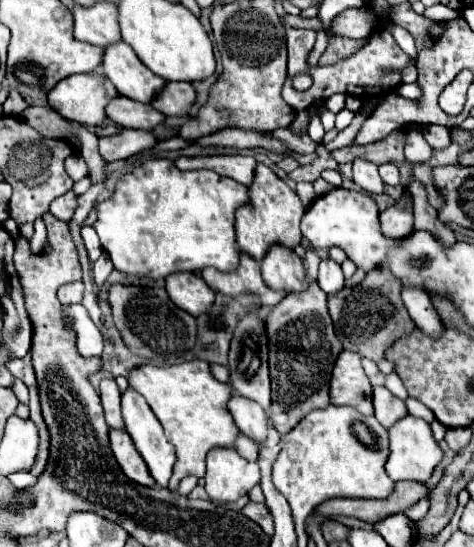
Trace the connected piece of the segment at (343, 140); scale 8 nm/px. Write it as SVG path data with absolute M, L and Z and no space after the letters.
M357 114L357 116L353 118L351 126L347 126L343 132L339 132L339 134L337 134L337 138L335 138L333 142L325 144L325 148L327 148L327 150L333 150L335 146L349 146L349 144L353 142L353 138L357 136L357 132L359 132L359 128L361 128L361 124L363 124L365 120L367 120L367 116Z

